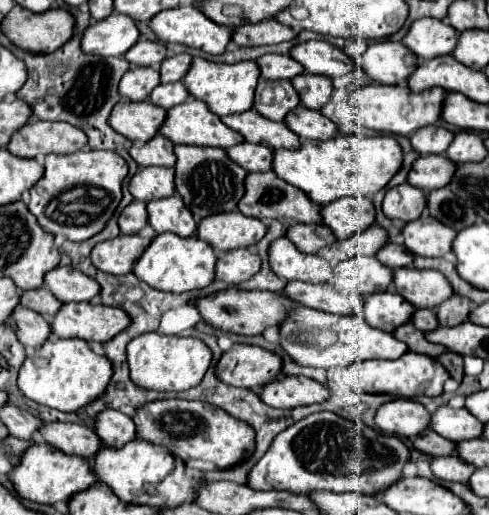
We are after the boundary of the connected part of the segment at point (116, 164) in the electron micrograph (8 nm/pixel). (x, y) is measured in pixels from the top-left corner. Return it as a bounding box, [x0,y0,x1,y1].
[27,144,129,242]

